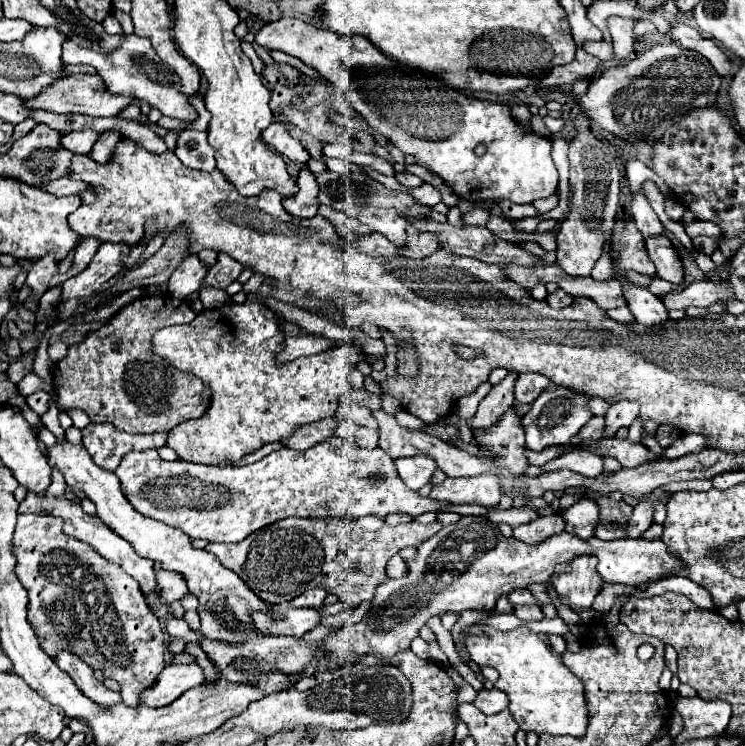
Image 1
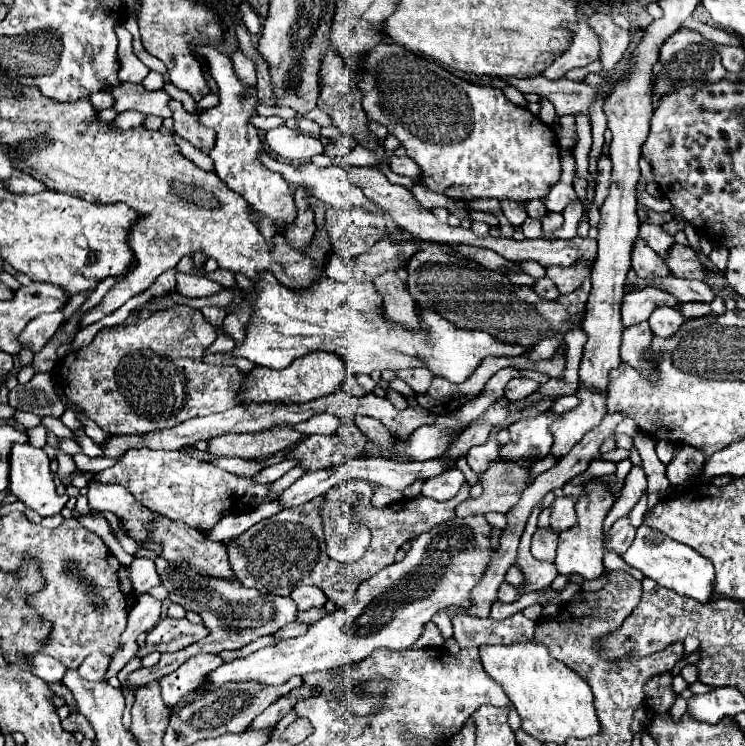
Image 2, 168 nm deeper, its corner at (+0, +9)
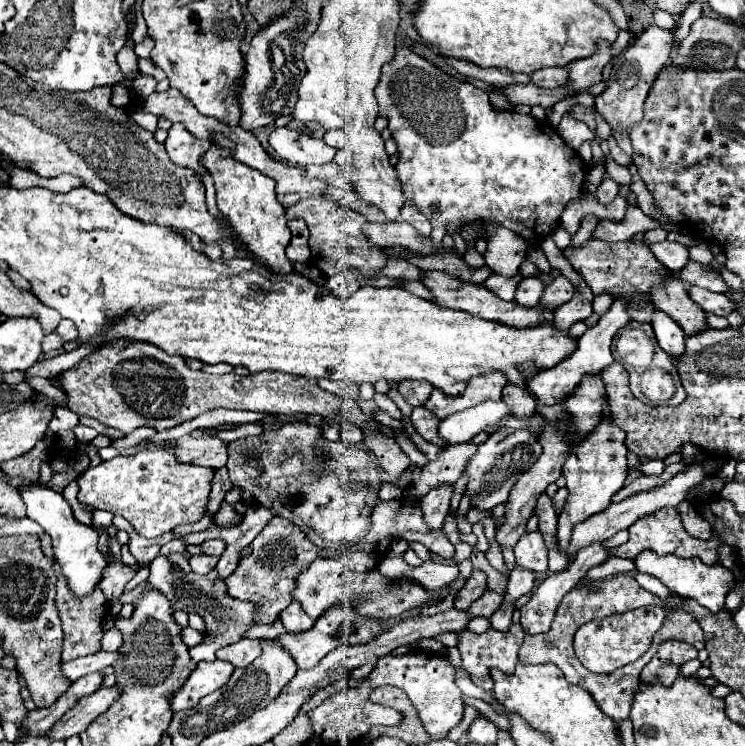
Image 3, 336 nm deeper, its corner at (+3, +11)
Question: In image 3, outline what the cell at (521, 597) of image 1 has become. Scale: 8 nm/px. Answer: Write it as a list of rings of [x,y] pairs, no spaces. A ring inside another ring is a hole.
[[[487,590],[479,600],[475,600],[469,608],[469,614],[471,616],[491,616],[495,610],[499,610],[503,602],[503,594],[499,592],[493,592],[493,590]]]

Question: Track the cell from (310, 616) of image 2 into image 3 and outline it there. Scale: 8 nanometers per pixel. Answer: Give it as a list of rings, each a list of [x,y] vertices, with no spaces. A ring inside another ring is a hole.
[[[278,618],[271,625],[254,625],[246,633],[244,638],[261,638],[261,639],[272,639],[280,635],[284,631],[284,626],[281,619]]]

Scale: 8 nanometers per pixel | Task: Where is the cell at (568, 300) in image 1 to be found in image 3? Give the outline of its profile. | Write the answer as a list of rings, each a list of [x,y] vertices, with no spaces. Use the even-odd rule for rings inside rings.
[[[523,278],[521,284],[517,286],[515,300],[523,306],[537,306],[543,292],[545,292],[545,284],[541,278]]]

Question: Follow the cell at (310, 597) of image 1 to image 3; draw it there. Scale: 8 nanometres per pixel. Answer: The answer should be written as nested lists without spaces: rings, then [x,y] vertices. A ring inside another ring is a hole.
[[[295,600],[281,612],[281,618],[283,618],[287,632],[303,632],[313,626],[311,616],[303,614],[303,608],[299,608],[299,604],[295,604]]]

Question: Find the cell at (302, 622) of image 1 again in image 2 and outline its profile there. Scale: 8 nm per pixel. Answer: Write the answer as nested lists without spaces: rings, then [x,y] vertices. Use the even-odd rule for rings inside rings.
[[[156,558],[156,572],[164,584],[164,588],[168,590],[168,598],[170,602],[180,604],[184,610],[196,612],[202,616],[204,626],[210,630],[210,634],[206,638],[202,638],[200,642],[174,652],[174,654],[162,654],[162,658],[158,660],[158,664],[150,666],[150,668],[138,668],[134,670],[126,682],[122,684],[122,688],[130,688],[132,692],[136,688],[142,688],[154,680],[162,680],[164,676],[172,674],[178,666],[182,666],[190,656],[196,654],[220,654],[222,650],[240,650],[246,644],[254,642],[260,636],[272,634],[276,630],[280,630],[282,626],[290,624],[296,620],[296,606],[294,602],[290,602],[290,598],[282,598],[282,596],[270,596],[270,594],[262,594],[258,590],[246,590],[238,580],[224,580],[224,578],[206,578],[198,572],[194,572],[192,568],[188,568],[186,564],[170,564],[164,558]]]

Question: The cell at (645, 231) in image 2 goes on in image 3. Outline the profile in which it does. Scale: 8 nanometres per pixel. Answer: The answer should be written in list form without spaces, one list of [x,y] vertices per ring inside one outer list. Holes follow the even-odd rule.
[[[669,240],[655,242],[655,244],[649,246],[649,250],[671,272],[679,272],[687,264],[687,260],[689,260],[687,248],[683,244],[677,244],[677,242],[669,242]]]

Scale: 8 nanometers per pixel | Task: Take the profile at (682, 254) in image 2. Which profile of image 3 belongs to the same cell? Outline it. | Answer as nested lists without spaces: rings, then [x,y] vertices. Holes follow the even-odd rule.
[[[689,260],[687,262],[687,268],[683,268],[679,274],[677,274],[683,282],[691,284],[691,286],[699,286],[699,288],[707,288],[711,292],[727,292],[729,286],[723,282],[723,278],[715,272],[715,268],[711,266],[705,266],[705,264],[699,264],[699,262],[693,262]]]

